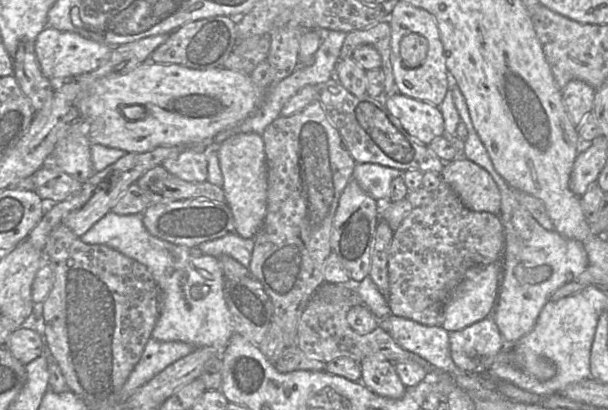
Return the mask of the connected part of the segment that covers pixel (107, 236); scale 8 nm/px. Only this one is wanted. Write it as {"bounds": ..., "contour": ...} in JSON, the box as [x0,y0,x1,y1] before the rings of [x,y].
{"bounds":[82,211,234,348],"contour":[[[110,211],[82,237],[90,245],[105,245],[143,264],[154,278],[160,294],[159,315],[151,338],[179,341],[195,348],[225,347],[234,332],[233,320],[224,297],[224,280],[214,256],[192,256],[190,248],[152,236],[140,215],[117,215]]]}

